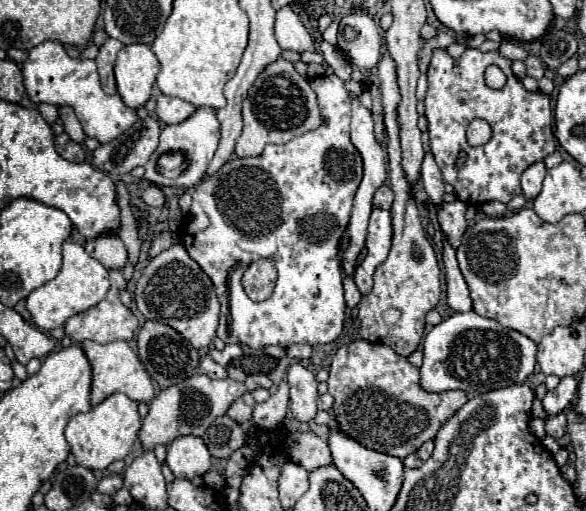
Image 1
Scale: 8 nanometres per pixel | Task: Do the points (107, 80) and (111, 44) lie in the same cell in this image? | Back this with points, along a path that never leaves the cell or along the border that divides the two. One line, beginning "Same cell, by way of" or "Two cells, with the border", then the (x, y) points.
Same cell, by way of (111, 58)

